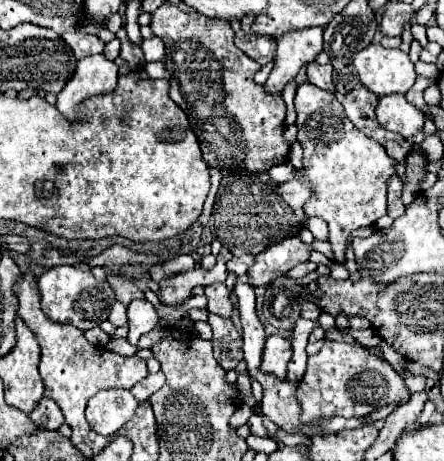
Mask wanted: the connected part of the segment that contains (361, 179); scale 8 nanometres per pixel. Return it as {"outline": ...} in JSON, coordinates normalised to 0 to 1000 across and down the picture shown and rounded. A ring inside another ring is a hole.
{"outline":[[[696,176],[669,189],[669,310],[682,319],[682,367],[705,427],[687,440],[691,471],[723,471],[741,484],[741,527],[750,540],[750,570],[777,570],[777,527],[786,505],[809,492],[836,492],[872,462],[872,397],[890,380],[885,345],[867,323],[822,289],[795,275],[773,254],[768,232],[750,236],[755,206],[727,197]],[[727,245],[741,245],[736,258]],[[759,262],[755,271],[745,271]]]}

